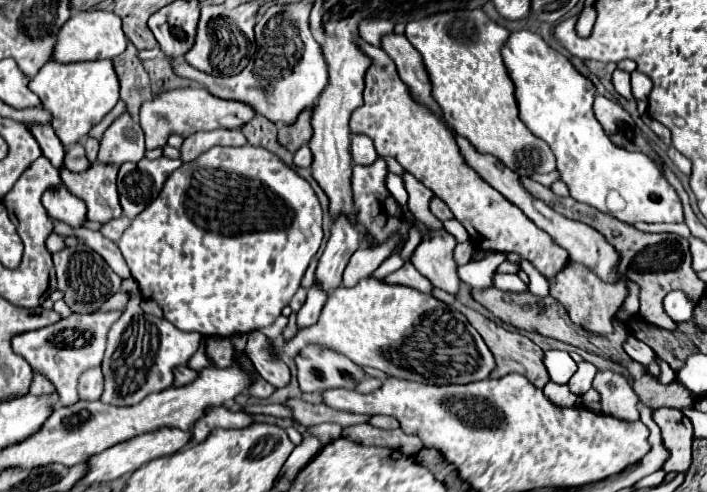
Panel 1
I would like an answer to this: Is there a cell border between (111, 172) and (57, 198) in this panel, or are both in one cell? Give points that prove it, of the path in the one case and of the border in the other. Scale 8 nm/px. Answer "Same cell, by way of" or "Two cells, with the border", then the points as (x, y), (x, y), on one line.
Two cells, with the border (62, 184), (73, 195), (75, 195), (75, 197), (78, 197), (79, 199), (81, 199), (81, 201), (85, 202), (85, 205), (88, 209), (88, 220)

